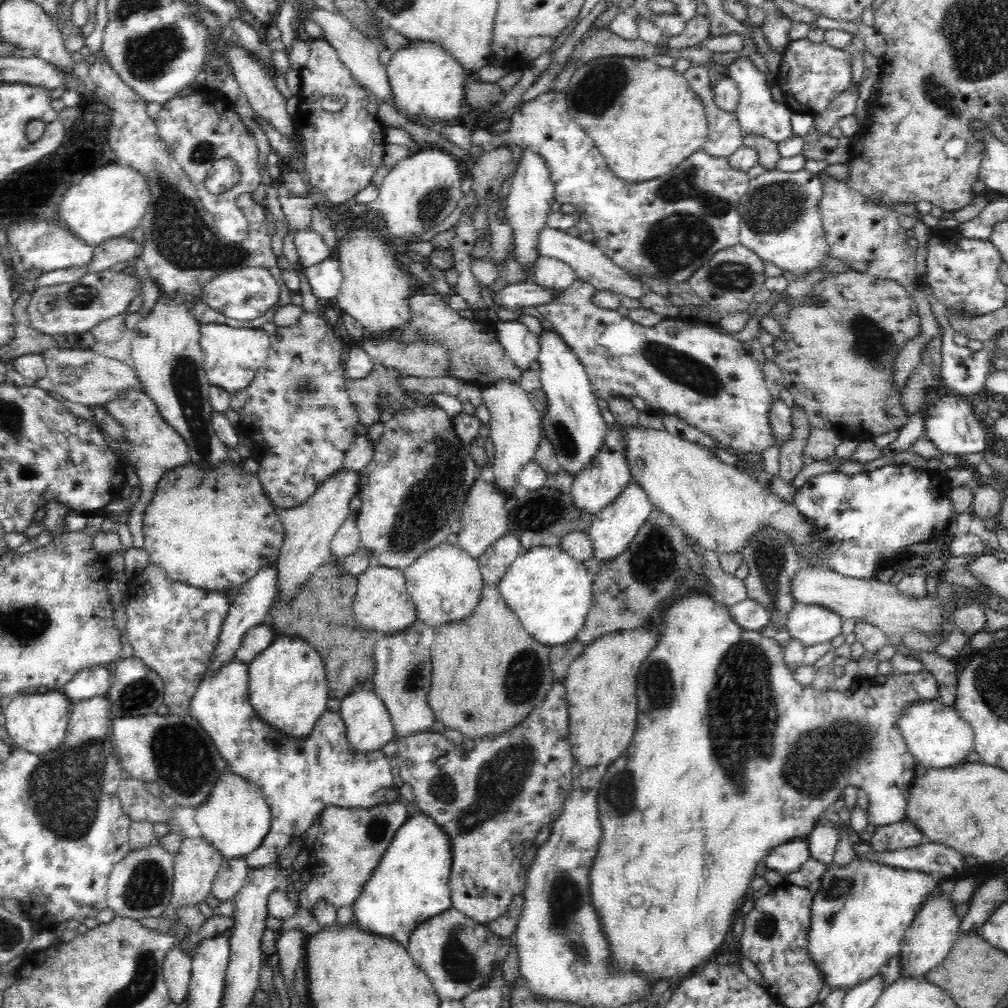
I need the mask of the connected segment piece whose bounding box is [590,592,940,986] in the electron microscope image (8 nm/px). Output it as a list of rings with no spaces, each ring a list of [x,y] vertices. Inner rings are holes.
[[[690,592],[678,600],[672,602],[670,608],[664,610],[664,618],[662,618],[662,624],[660,624],[660,638],[657,638],[656,644],[652,650],[648,653],[648,658],[642,662],[642,668],[637,674],[638,676],[638,724],[636,724],[636,732],[634,732],[634,738],[630,742],[630,748],[625,750],[612,764],[606,768],[604,776],[600,781],[599,786],[596,788],[597,805],[599,806],[598,816],[600,817],[600,823],[602,823],[602,836],[600,836],[600,842],[598,842],[598,850],[592,862],[592,868],[590,870],[590,892],[596,892],[596,904],[600,904],[600,912],[604,912],[604,920],[608,920],[608,932],[612,932],[612,940],[616,940],[616,956],[620,956],[620,960],[624,960],[624,964],[640,964],[640,968],[648,968],[648,972],[656,972],[656,981],[661,978],[668,978],[669,982],[674,986],[678,981],[684,979],[688,972],[695,972],[701,966],[701,963],[708,962],[708,958],[714,954],[714,950],[720,949],[726,934],[730,931],[730,924],[732,922],[732,916],[734,916],[734,910],[738,906],[738,900],[742,896],[749,894],[751,891],[750,881],[754,876],[754,870],[756,870],[756,864],[759,860],[762,860],[764,856],[768,856],[770,851],[781,844],[792,841],[793,839],[806,839],[807,836],[815,828],[814,822],[823,815],[826,806],[834,804],[840,794],[844,792],[846,786],[856,786],[856,788],[862,788],[868,795],[868,804],[870,804],[870,822],[875,826],[884,826],[894,824],[896,821],[904,820],[904,815],[907,812],[907,799],[910,794],[910,788],[912,788],[912,780],[914,780],[914,769],[917,765],[917,760],[914,755],[908,751],[906,742],[904,742],[904,736],[900,733],[899,719],[900,714],[912,706],[912,704],[920,703],[920,700],[939,700],[938,695],[939,684],[936,682],[936,678],[928,671],[914,674],[896,674],[893,678],[888,678],[884,684],[878,684],[874,688],[874,684],[868,684],[868,686],[862,686],[858,690],[838,691],[835,688],[832,689],[816,689],[812,686],[804,686],[794,680],[793,672],[789,670],[789,666],[785,664],[785,656],[782,656],[782,646],[778,642],[774,642],[773,638],[764,638],[764,636],[758,632],[748,632],[748,629],[740,627],[740,624],[736,623],[736,620],[732,619],[732,614],[728,611],[729,606],[718,606],[708,594],[704,592]],[[632,894],[640,894],[644,898],[644,904],[638,906],[638,908],[632,908],[628,904],[628,898]]]

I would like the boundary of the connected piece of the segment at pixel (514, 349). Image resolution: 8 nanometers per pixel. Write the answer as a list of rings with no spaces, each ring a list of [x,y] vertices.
[[[518,320],[498,321],[494,323],[498,342],[504,347],[506,356],[520,370],[529,370],[530,363],[538,358],[540,345],[538,336],[529,332],[528,328]]]

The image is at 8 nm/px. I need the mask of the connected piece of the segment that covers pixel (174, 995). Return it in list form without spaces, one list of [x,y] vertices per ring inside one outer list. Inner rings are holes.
[[[174,944],[163,962],[163,977],[172,1003],[180,1005],[188,994],[192,957]]]

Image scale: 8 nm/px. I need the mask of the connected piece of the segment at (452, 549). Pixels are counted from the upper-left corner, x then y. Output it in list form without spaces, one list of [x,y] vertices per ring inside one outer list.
[[[444,542],[421,555],[411,567],[402,570],[407,592],[414,602],[417,618],[433,628],[468,619],[481,602],[484,581],[476,559],[466,555],[458,544]]]

